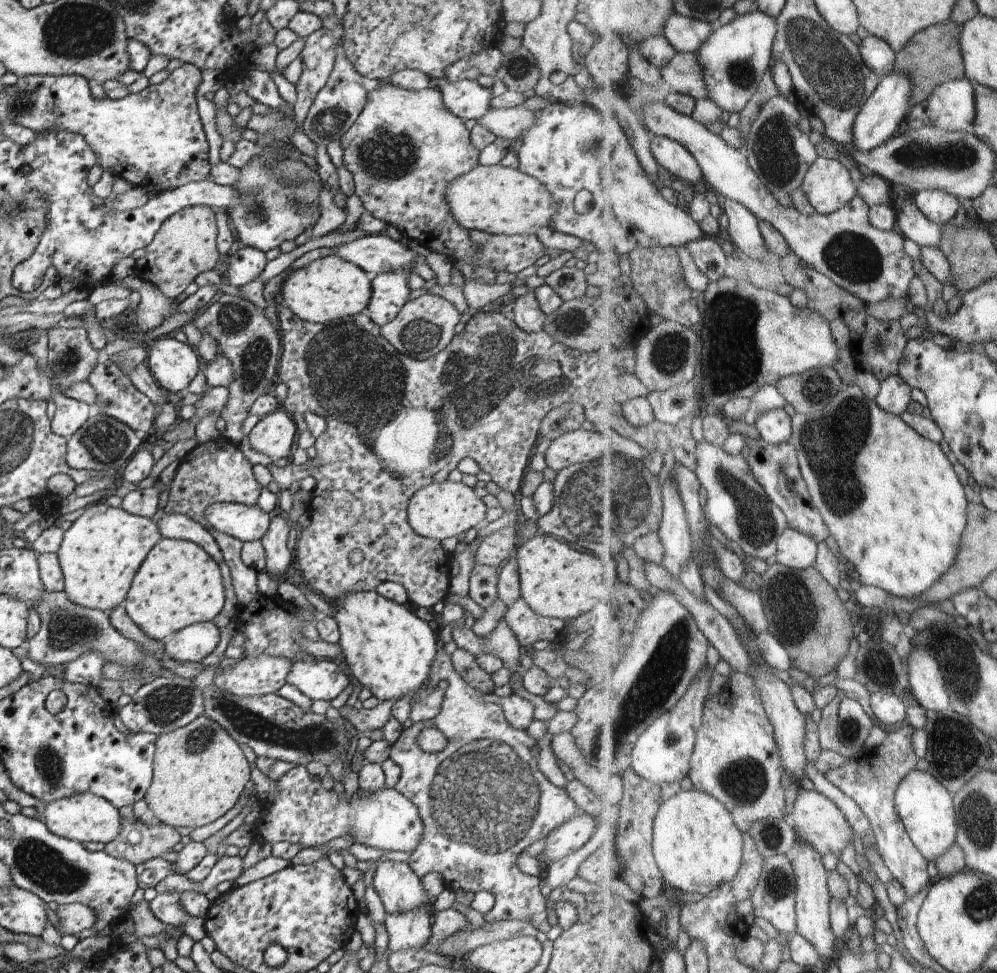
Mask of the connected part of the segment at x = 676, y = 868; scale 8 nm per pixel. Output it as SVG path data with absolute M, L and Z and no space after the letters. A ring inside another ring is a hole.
M682 791L667 800L655 824L655 853L670 889L709 895L742 872L746 836L732 810L713 794Z

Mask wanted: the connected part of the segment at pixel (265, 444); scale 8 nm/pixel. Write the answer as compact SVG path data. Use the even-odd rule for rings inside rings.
M284 408L262 417L248 434L250 448L271 459L286 458L294 442L297 425Z

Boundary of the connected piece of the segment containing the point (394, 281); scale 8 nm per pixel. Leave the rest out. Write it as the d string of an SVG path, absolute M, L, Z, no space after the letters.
M410 270L385 272L372 277L372 296L365 312L370 320L379 327L384 326L398 316L402 306L410 298L408 278Z

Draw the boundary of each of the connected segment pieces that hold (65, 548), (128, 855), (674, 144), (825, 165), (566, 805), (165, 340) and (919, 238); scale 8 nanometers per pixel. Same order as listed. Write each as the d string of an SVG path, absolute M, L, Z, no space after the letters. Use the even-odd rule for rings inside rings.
M100 502L88 505L85 512L72 522L72 526L63 531L63 539L57 552L65 580L63 591L74 604L111 612L126 600L137 568L140 568L150 549L162 538L157 523L150 518L126 512L121 506L114 508Z
M140 817L123 818L120 834L105 844L104 851L137 866L178 848L180 839L180 834L170 825L155 820L152 824L144 824Z
M655 135L652 144L658 162L669 169L674 174L674 178L693 183L705 178L704 169L698 158L679 140Z
M820 157L808 172L802 190L820 213L830 214L858 197L860 185L854 182L852 170L840 160Z
M440 645L438 649L438 654L436 654L436 670L444 670L444 676L442 678L446 678L443 681L443 687L445 689L444 702L442 702L442 706L440 707L440 712L432 720L424 720L423 722L414 722L412 726L406 729L402 729L401 734L397 741L391 745L389 758L394 760L398 766L401 768L401 776L400 780L398 780L398 784L394 786L402 796L405 796L416 808L418 808L418 812L420 812L420 818L422 818L422 824L424 824L424 834L422 834L422 840L420 840L420 844L414 848L414 852L408 855L406 862L412 872L422 878L422 876L426 876L428 872L440 872L442 874L445 883L448 885L452 880L456 878L460 878L460 880L464 880L464 888L468 888L468 892L492 892L495 898L494 906L491 908L491 912L487 915L487 920L491 922L500 922L500 920L517 920L524 921L525 923L529 923L532 927L543 931L546 933L549 930L549 925L547 924L546 919L546 898L542 895L540 891L540 878L536 878L536 876L525 875L520 868L518 868L518 856L520 853L524 853L525 848L530 846L530 844L534 844L537 840L541 838L547 837L552 830L554 830L557 826L564 824L567 820L570 820L572 816L576 816L578 814L578 808L576 803L566 794L565 787L555 787L546 777L542 774L542 772L538 769L538 754L540 754L540 747L538 747L538 743L532 736L528 736L528 732L526 730L516 730L516 728L512 728L510 724L508 724L508 720L504 718L504 712L502 712L502 707L499 704L495 704L492 702L486 702L484 700L484 696L482 696L482 692L478 692L476 688L472 688L458 672L454 668L452 664L451 656L448 656L444 649L443 645ZM426 728L436 728L436 730L440 730L442 734L444 734L444 738L446 738L446 748L442 750L442 752L436 752L436 754L430 754L430 752L424 752L424 750L420 750L420 746L418 746L418 742L416 739L418 738L418 734L422 732L422 730L426 730Z
M173 336L160 337L146 350L148 368L165 391L184 390L198 374L201 359L197 351Z
M907 197L901 207L897 202L892 202L892 206L898 212L898 226L907 238L916 241L922 248L924 246L940 247L944 240L944 225L928 218L918 206L916 198Z

